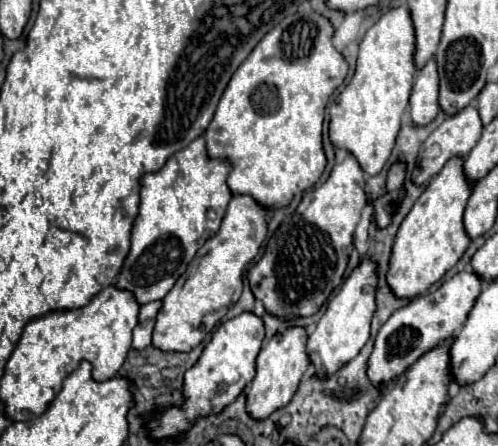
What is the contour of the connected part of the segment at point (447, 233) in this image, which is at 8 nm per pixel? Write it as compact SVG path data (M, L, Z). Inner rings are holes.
M451 158L447 166L429 182L423 194L413 204L411 212L401 222L387 268L387 286L395 298L415 298L435 282L439 282L447 270L451 270L459 258L463 256L465 248L469 246L469 236L463 228L463 212L467 200L471 196L471 182L463 172L463 158Z

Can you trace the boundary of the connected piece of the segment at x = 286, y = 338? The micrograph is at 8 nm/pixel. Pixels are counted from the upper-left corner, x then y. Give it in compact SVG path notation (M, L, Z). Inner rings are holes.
M301 326L287 328L283 334L275 334L271 340L267 340L255 360L257 374L247 390L247 414L255 420L269 418L275 410L283 408L295 394L299 380L303 372L309 366L307 354L305 354L305 342L307 342L307 330Z

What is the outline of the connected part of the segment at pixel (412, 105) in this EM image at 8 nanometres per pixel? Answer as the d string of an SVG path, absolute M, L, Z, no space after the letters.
M431 60L425 64L425 68L417 72L409 98L409 110L415 126L427 126L431 120L435 120L439 112L437 98L439 98L439 74L435 60Z

